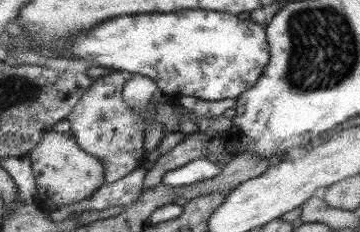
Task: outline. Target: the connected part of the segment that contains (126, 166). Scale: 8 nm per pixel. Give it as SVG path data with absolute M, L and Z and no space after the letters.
M119 71L93 79L92 86L84 92L84 95L74 104L74 109L65 117L65 120L70 123L68 134L76 141L76 145L83 153L91 155L102 165L104 182L108 184L129 175L133 169L140 168L144 154L142 147L144 126L141 125L140 118L122 100L121 91L124 82L125 79Z

